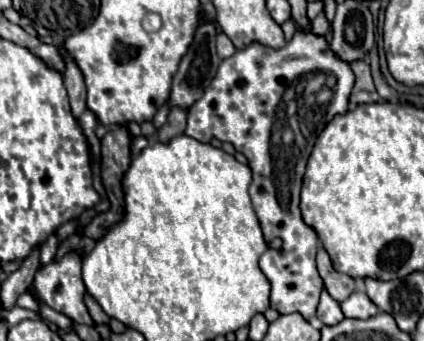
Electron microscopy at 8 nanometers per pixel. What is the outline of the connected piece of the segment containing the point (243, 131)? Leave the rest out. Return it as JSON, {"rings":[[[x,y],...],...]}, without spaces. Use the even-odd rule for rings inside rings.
{"rings":[[[308,28],[296,30],[292,40],[288,40],[286,46],[278,50],[262,44],[252,44],[248,48],[236,50],[220,64],[218,74],[204,92],[204,96],[188,110],[188,126],[184,130],[186,136],[204,144],[208,144],[212,138],[220,142],[230,142],[250,162],[250,200],[262,226],[264,238],[282,238],[280,250],[266,250],[260,256],[260,268],[270,282],[270,308],[278,310],[280,314],[300,312],[306,320],[316,314],[318,298],[324,288],[314,260],[318,248],[318,234],[300,216],[300,188],[306,160],[314,148],[318,134],[336,114],[344,114],[348,110],[348,96],[352,86],[354,74],[350,64],[332,54],[326,36],[314,34]]]}

